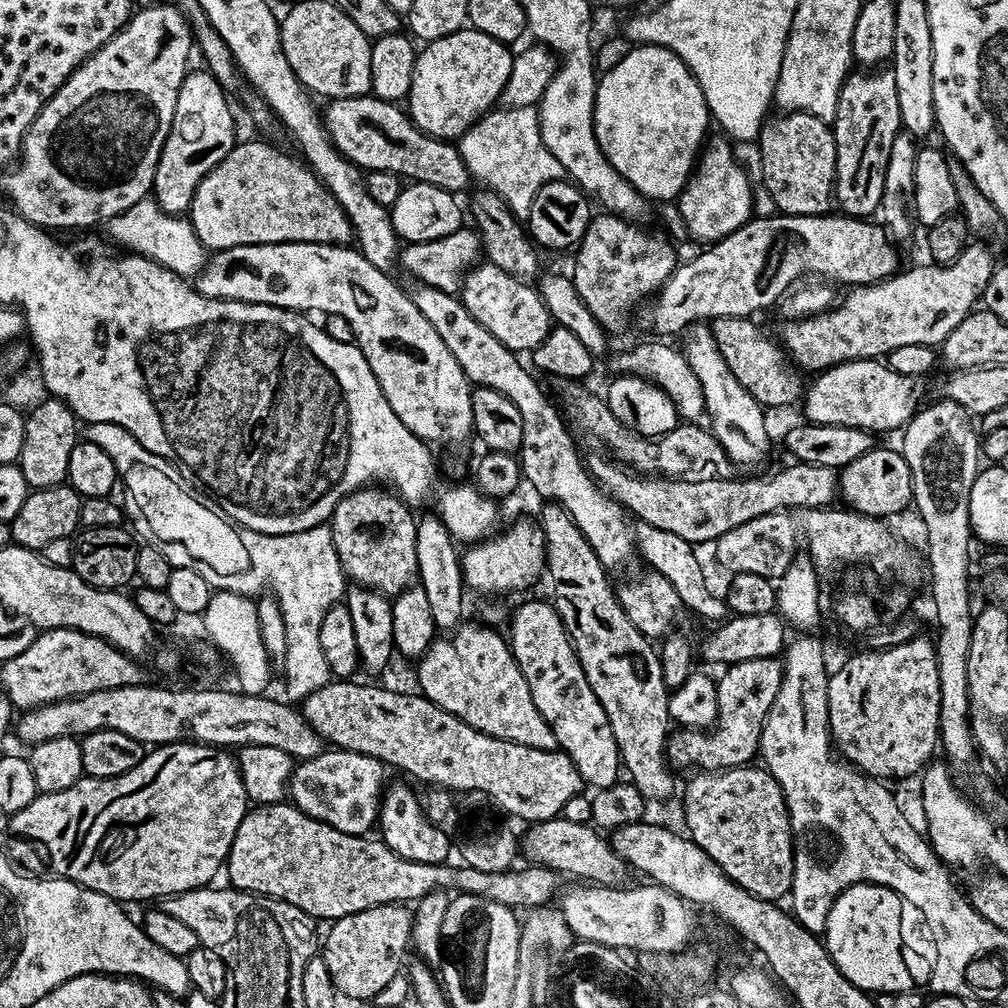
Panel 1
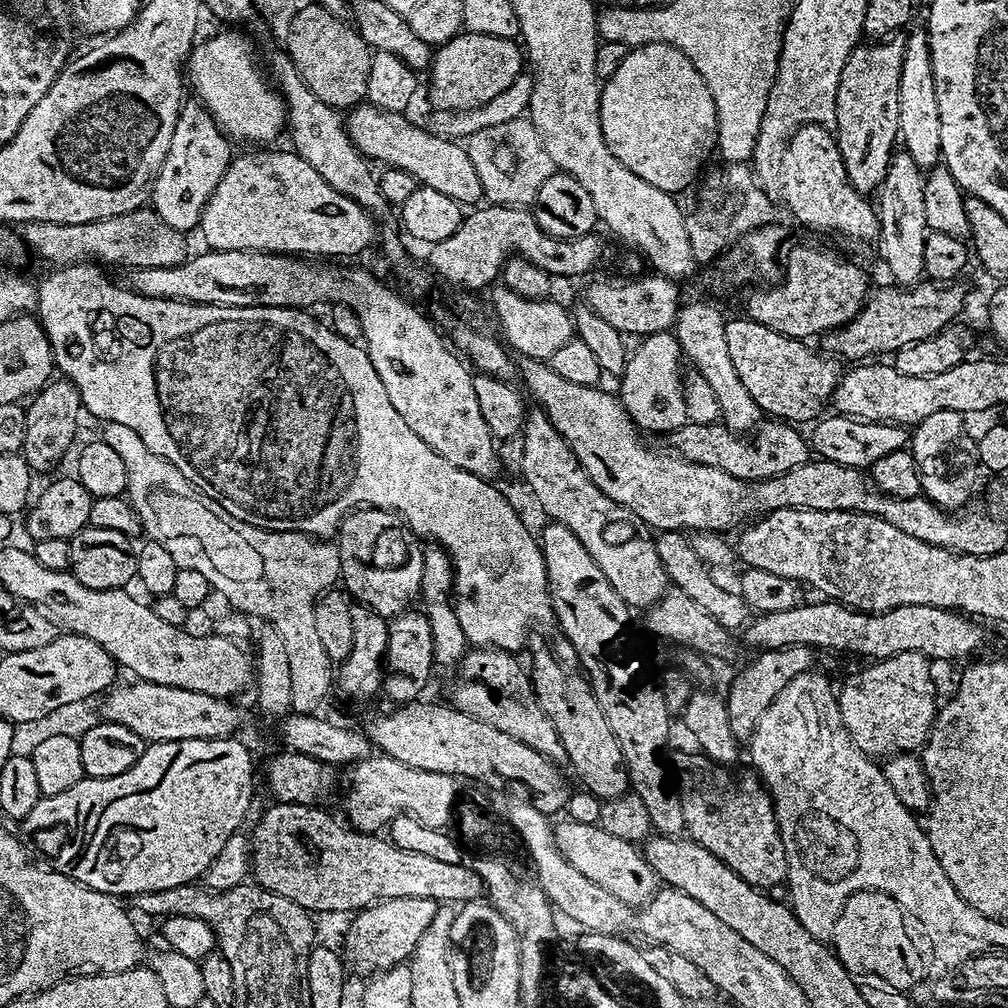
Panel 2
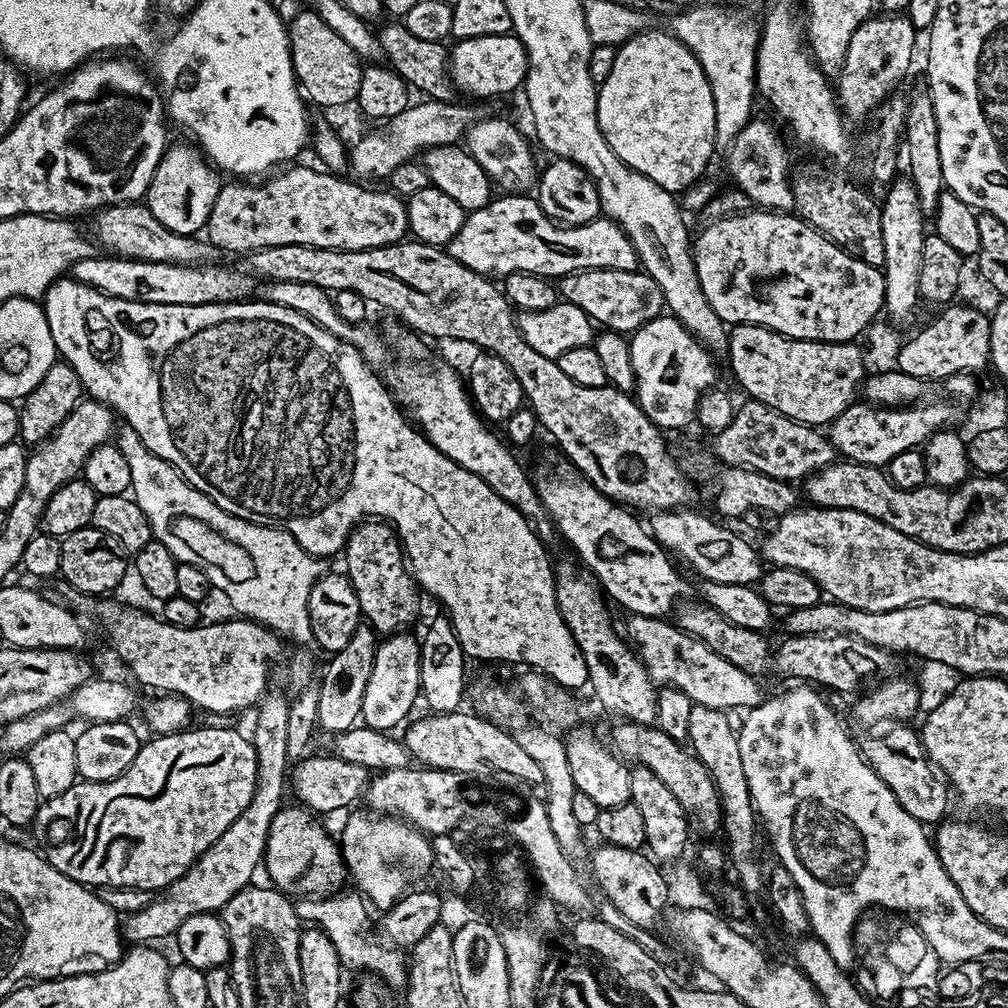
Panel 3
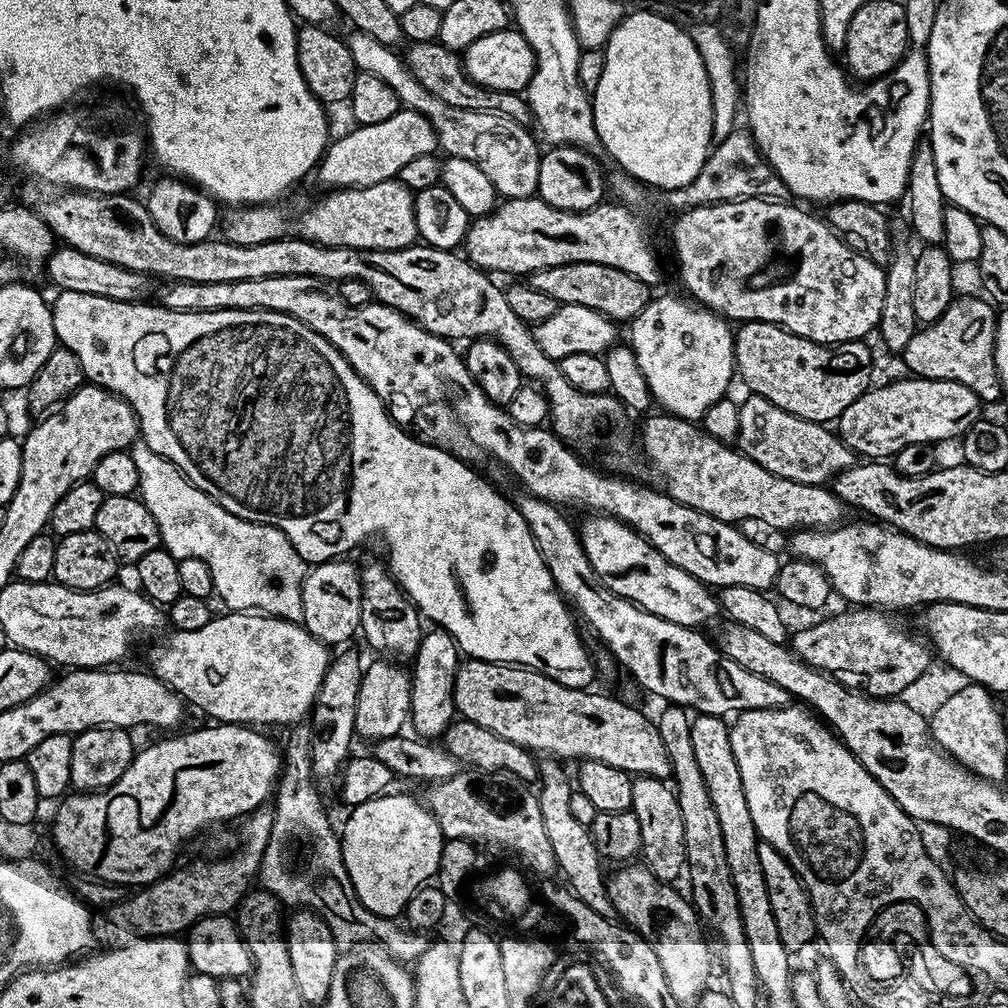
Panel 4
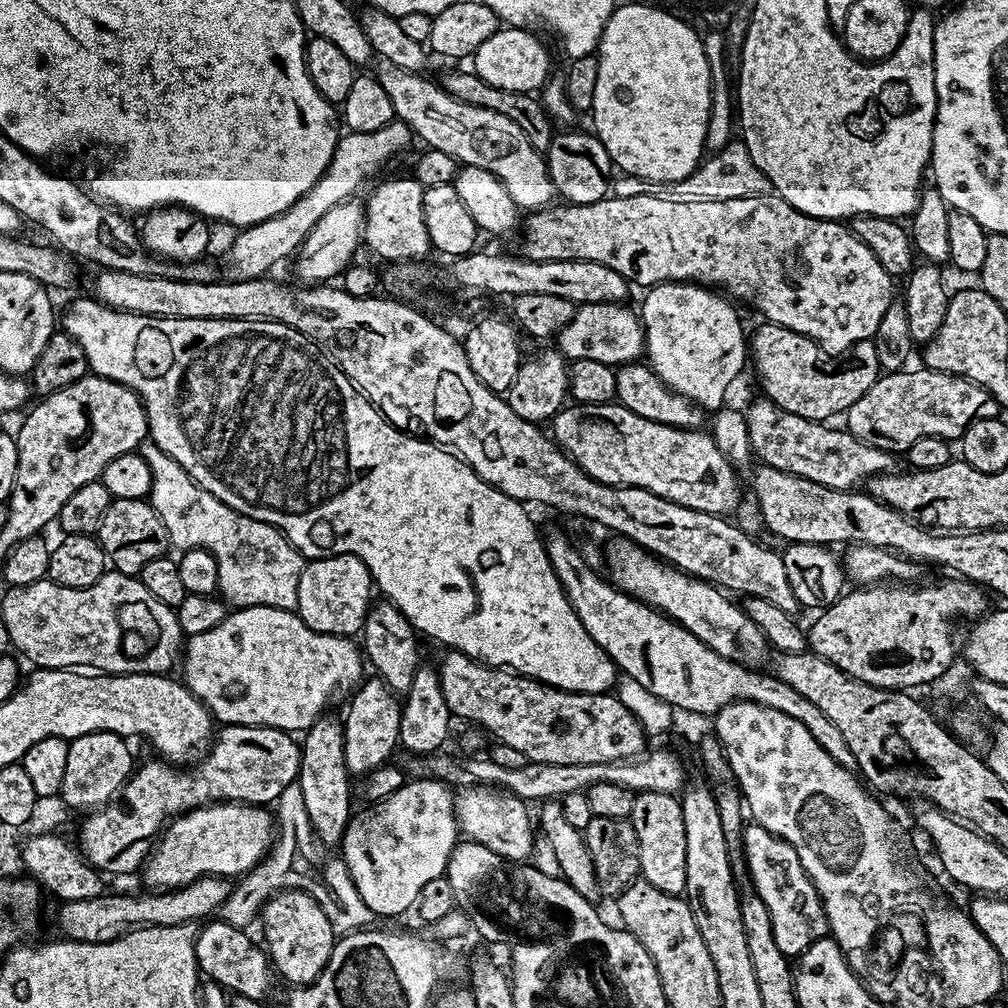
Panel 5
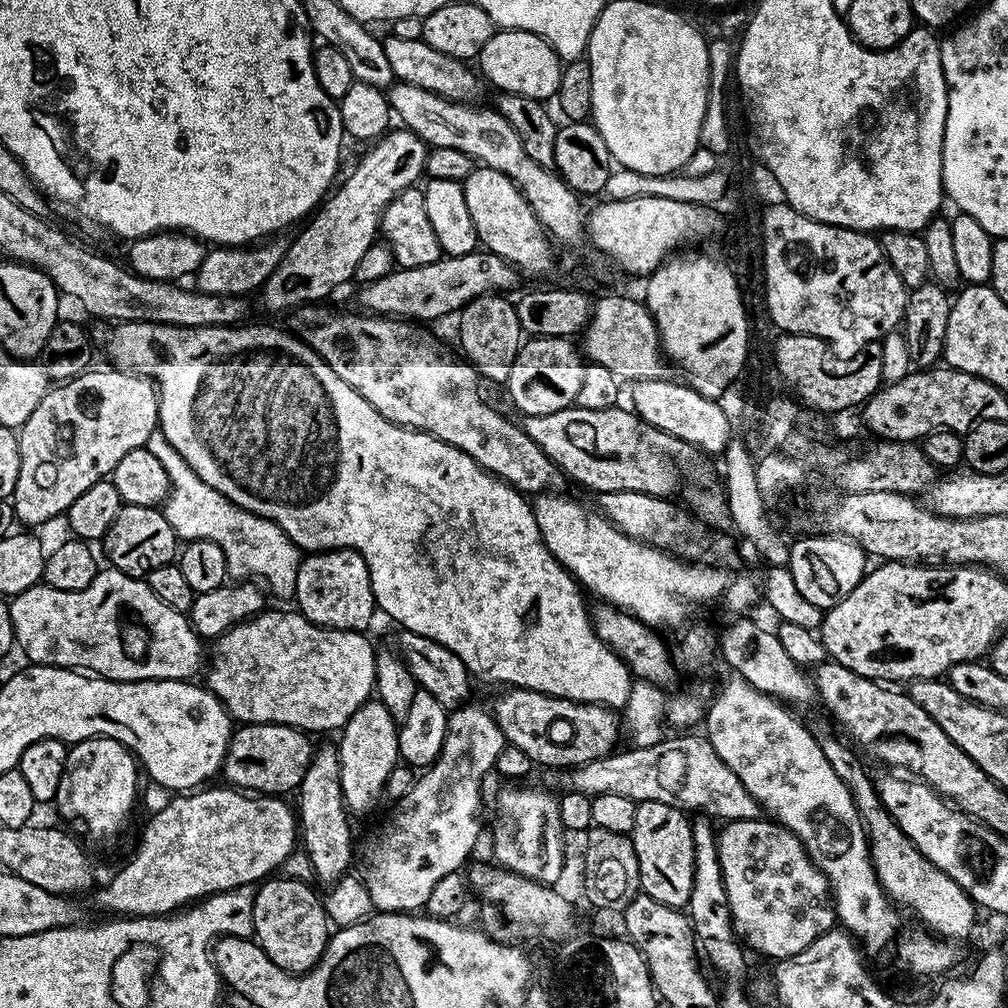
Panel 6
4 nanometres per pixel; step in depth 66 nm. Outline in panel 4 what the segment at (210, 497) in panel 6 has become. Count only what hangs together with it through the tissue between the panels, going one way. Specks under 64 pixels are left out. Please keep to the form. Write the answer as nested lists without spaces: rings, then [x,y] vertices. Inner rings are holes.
[[[136,442],[130,448],[134,458],[134,466],[138,466],[139,499],[154,514],[154,522],[158,522],[160,543],[175,560],[198,558],[210,566],[210,574],[214,578],[214,592],[224,599],[224,608],[234,612],[262,612],[277,616],[283,620],[303,621],[302,586],[306,575],[306,561],[294,550],[294,546],[278,530],[269,524],[255,524],[249,520],[230,514],[222,506],[218,506],[202,490],[198,490],[175,468],[162,454],[154,454],[150,446]]]

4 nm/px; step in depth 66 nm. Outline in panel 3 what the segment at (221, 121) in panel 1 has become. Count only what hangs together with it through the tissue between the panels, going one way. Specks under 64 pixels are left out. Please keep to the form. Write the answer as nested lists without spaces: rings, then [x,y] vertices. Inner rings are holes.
[[[173,143],[165,148],[164,157],[158,162],[158,170],[154,170],[154,178],[148,187],[146,203],[154,218],[158,218],[166,230],[183,236],[196,236],[205,231],[222,180],[219,180],[221,177],[217,169],[209,163],[203,151],[195,143],[187,143]]]

